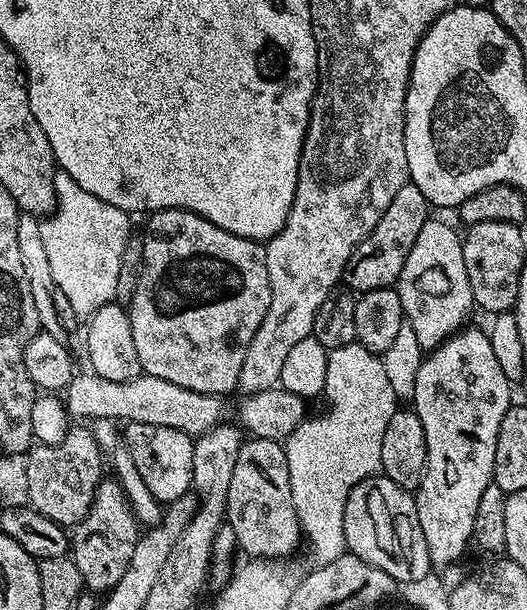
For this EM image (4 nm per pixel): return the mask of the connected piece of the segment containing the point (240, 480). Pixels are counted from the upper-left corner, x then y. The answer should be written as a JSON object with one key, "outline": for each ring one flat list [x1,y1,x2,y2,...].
{"outline":[[250,437,243,440,236,455,236,467,232,467,232,483,228,483,225,524,230,526,239,550,246,552,250,559,286,559,290,552,304,541,302,524,294,513,292,491,288,479,288,459,282,441,263,437]]}

